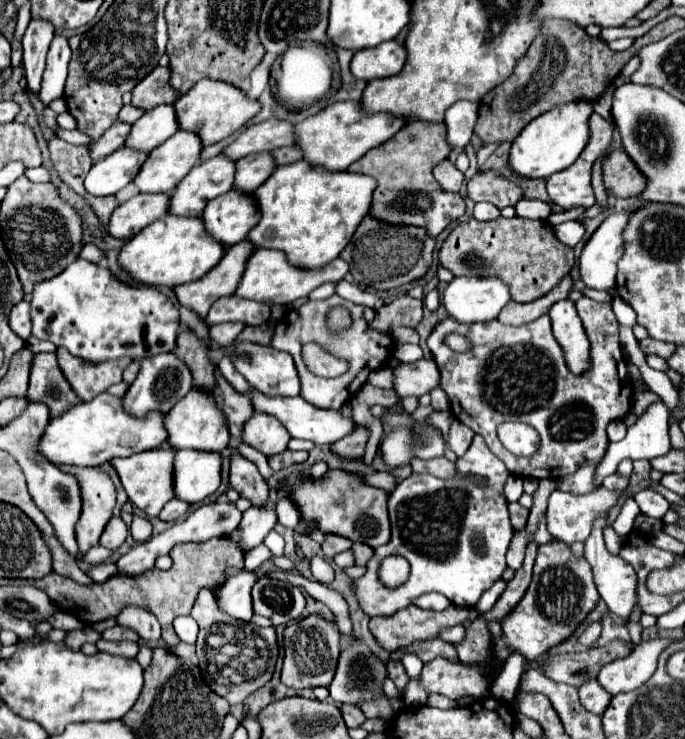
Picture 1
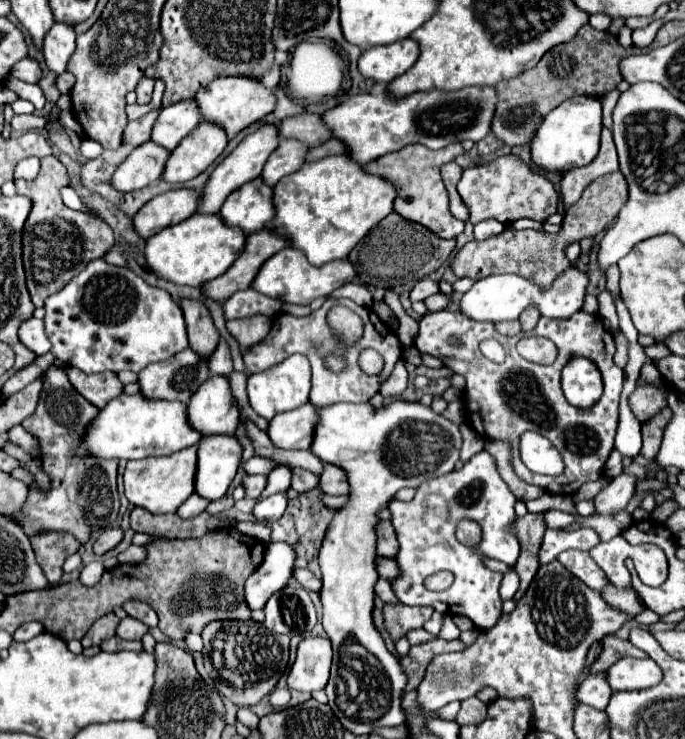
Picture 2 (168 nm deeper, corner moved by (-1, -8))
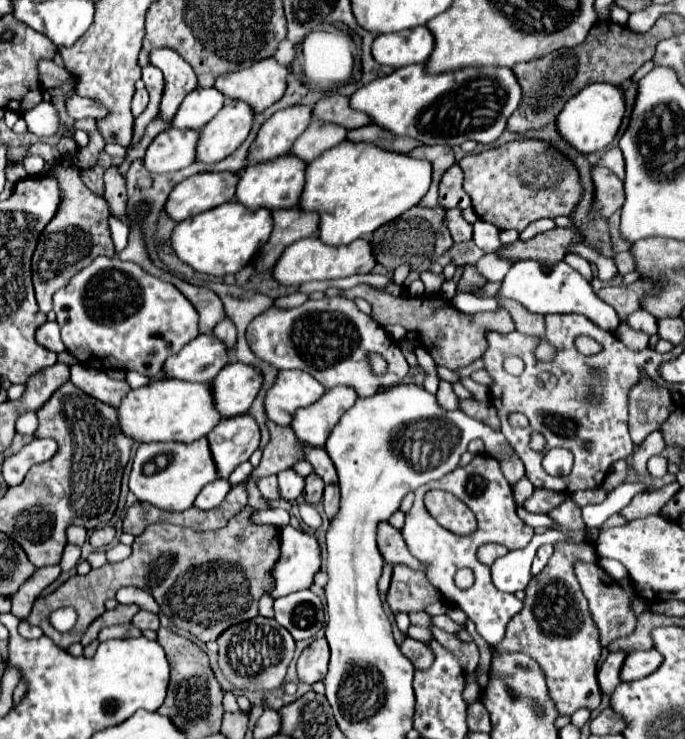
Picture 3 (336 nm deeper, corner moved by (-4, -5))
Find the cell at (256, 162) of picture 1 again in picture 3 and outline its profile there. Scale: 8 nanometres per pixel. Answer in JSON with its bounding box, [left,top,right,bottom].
[289,120,347,164]

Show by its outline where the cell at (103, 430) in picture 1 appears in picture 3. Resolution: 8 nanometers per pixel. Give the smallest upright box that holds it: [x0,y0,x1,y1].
[117,380,221,444]

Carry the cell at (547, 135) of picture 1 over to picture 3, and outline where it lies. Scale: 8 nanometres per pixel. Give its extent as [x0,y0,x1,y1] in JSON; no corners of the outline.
[555,84,625,154]

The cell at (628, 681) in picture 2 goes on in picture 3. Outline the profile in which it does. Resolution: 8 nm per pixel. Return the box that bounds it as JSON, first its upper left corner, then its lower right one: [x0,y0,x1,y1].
[621,650,663,682]

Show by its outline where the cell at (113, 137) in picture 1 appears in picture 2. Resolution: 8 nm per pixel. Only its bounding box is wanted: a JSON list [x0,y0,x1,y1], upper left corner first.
[124,107,162,147]

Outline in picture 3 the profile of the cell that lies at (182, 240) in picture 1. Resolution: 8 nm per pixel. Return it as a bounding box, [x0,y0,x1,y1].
[171,202,271,276]

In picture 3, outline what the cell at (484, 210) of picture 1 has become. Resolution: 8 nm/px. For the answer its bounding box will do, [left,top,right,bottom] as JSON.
[473,220,499,252]

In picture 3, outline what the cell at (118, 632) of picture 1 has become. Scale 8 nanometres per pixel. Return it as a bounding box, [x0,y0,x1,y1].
[131,610,159,630]

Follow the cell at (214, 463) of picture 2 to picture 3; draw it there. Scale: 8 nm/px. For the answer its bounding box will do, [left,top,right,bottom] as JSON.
[207,414,259,480]

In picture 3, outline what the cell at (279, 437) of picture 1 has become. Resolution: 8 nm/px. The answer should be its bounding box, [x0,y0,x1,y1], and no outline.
[291,386,357,448]

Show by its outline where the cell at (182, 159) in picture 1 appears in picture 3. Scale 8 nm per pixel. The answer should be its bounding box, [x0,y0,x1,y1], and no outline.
[195,102,253,164]

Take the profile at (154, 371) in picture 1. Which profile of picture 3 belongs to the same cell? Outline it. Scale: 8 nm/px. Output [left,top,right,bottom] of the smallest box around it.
[163,334,227,384]

